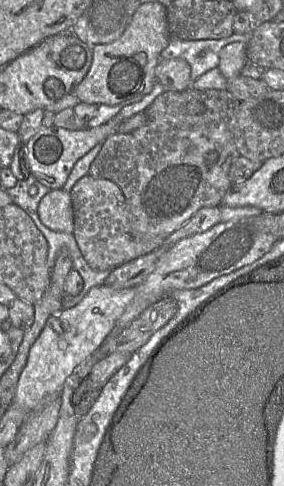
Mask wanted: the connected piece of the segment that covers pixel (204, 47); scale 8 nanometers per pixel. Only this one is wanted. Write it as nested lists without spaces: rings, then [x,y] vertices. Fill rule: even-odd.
[[[251,33],[237,35],[219,40],[183,41],[170,39],[168,46],[161,52],[160,59],[181,58],[187,61],[191,67],[189,87],[201,75],[218,67],[219,52],[232,43],[247,44],[251,39]]]

